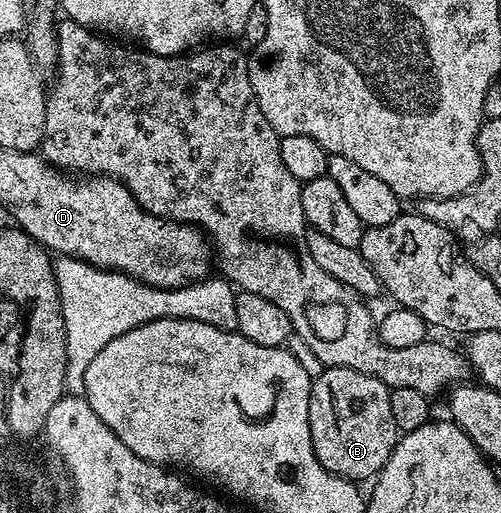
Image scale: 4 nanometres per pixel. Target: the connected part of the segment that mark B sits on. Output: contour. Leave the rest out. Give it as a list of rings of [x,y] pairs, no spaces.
[[[324,367],[322,371],[320,376],[316,375],[312,379],[309,394],[309,434],[313,438],[317,462],[321,462],[325,470],[343,476],[346,480],[370,481],[378,477],[385,462],[389,462],[389,454],[393,454],[401,435],[397,422],[393,422],[393,413],[389,407],[391,389],[377,382],[377,378],[361,374],[357,370]]]

